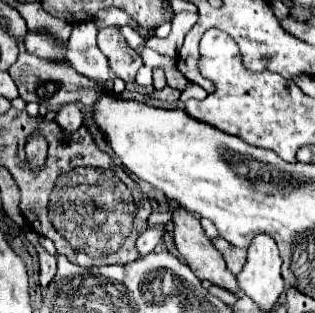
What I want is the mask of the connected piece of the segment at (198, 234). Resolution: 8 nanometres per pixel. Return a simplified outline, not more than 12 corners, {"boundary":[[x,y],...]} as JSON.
{"boundary":[[184,209],[174,211],[174,243],[198,279],[240,293],[204,233]]}

